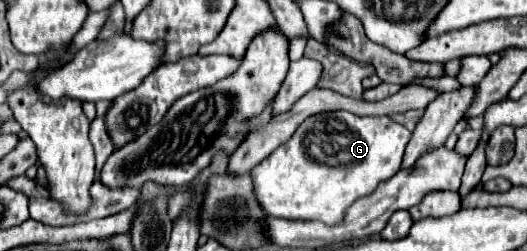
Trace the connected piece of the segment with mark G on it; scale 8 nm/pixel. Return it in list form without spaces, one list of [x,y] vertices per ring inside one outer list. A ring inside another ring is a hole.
[[[342,110],[310,116],[286,144],[250,170],[254,192],[264,212],[270,216],[340,224],[348,206],[358,198],[372,194],[382,180],[392,178],[400,170],[408,140],[410,130],[388,116],[356,116]],[[312,140],[322,144],[318,144],[318,148],[312,144],[312,150],[304,144]]]

